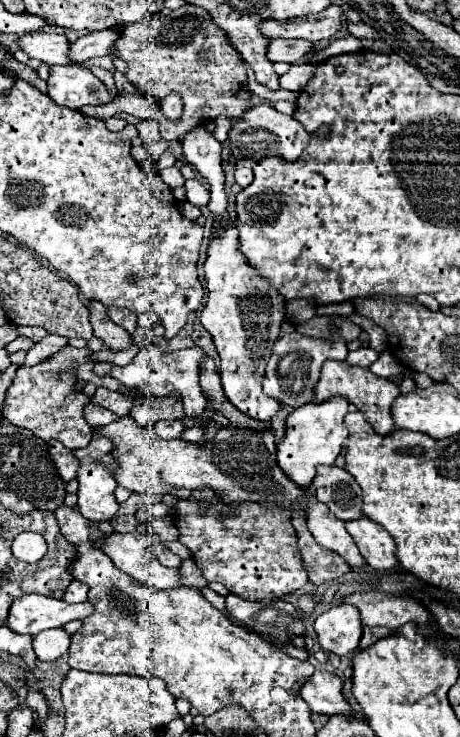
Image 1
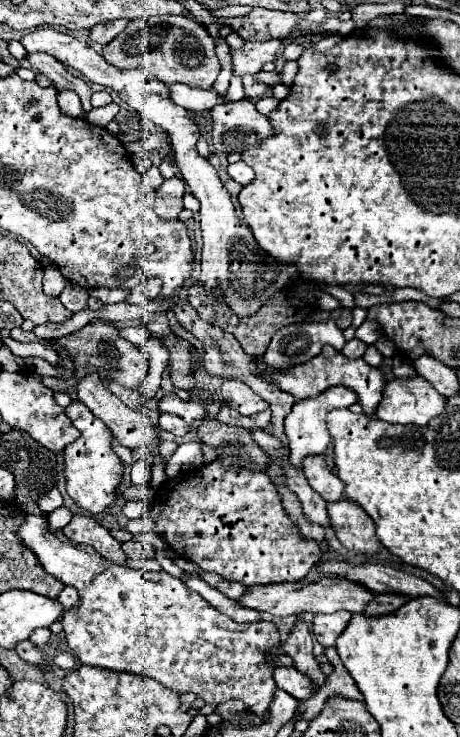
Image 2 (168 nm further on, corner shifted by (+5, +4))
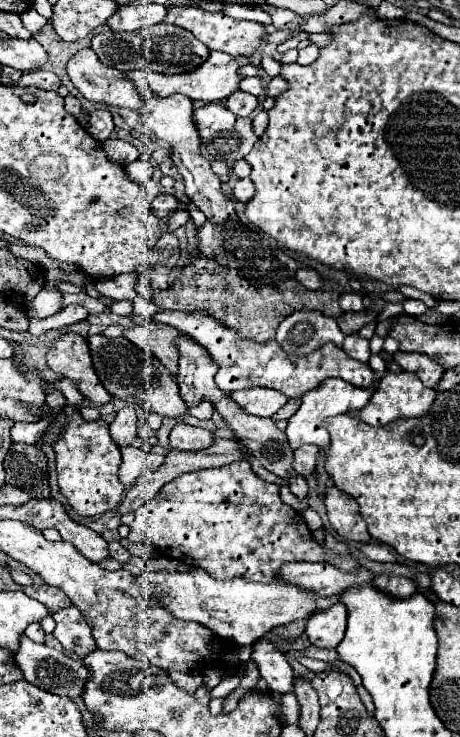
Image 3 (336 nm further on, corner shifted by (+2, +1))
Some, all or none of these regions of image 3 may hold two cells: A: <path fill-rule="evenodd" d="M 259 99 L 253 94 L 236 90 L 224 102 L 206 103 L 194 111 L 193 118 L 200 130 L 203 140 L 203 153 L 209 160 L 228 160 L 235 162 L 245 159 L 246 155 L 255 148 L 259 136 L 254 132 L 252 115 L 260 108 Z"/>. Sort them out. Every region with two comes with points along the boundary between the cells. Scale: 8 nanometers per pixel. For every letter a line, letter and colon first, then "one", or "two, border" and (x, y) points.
A: two, border (224, 102), (237, 115), (251, 117)

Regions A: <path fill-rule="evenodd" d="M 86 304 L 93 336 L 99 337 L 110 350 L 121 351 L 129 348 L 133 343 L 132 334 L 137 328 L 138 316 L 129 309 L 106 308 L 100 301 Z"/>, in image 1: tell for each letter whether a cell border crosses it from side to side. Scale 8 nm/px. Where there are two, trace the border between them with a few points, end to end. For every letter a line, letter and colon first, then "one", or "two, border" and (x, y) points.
A: two, border (107, 308), (108, 316), (131, 336)

